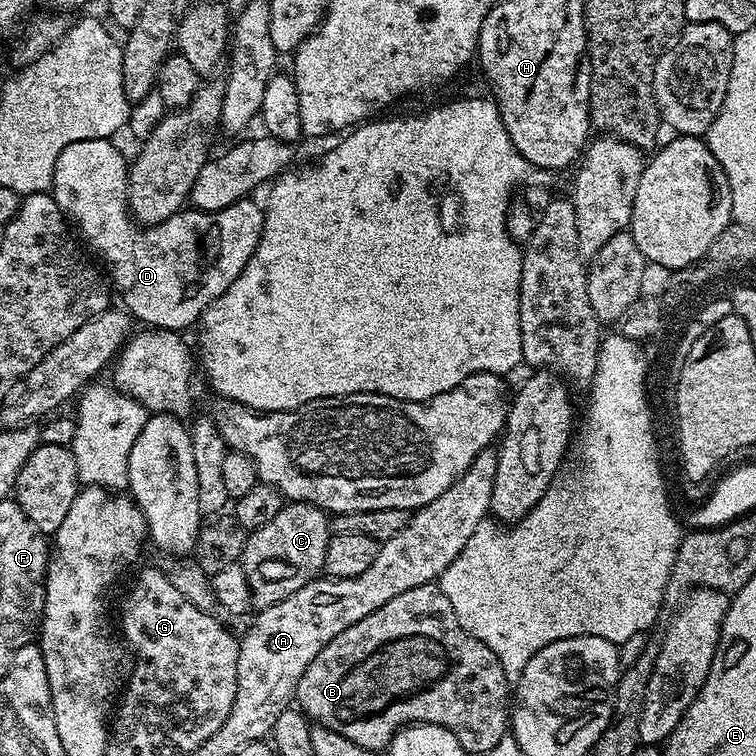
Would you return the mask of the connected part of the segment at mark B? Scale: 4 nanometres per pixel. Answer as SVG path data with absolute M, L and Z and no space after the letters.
M435 583L414 586L414 590L406 590L406 594L398 594L398 598L390 598L386 606L374 610L374 614L366 614L362 622L354 622L354 626L342 630L342 634L338 634L338 638L330 641L322 650L322 654L318 654L318 658L314 658L310 666L306 666L306 674L302 674L298 682L294 700L309 721L315 722L321 728L334 730L334 734L340 734L342 738L354 742L354 746L362 746L374 754L379 753L379 748L380 751L387 749L392 736L401 728L407 728L409 724L437 724L448 728L456 735L458 742L468 754L472 752L483 754L486 750L490 750L510 728L510 682L502 670L502 662L498 662L498 654L494 654L490 646L478 642L478 638L471 636L460 625L454 614L454 606L450 606L450 598L446 598L446 594Z

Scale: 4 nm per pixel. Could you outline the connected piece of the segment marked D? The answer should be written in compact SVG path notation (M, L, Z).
M83 139L82 142L72 142L69 146L66 146L66 149L62 150L62 153L58 156L58 161L55 162L54 178L52 179L52 187L50 189L51 195L58 202L58 206L64 212L65 217L74 223L75 229L77 226L93 250L106 262L113 280L111 280L111 283L114 288L116 286L122 298L123 303L121 302L121 305L127 310L128 314L137 321L142 320L146 323L143 325L156 330L183 331L185 330L184 328L190 327L195 320L197 323L203 317L204 311L232 285L234 278L238 278L238 274L242 274L246 262L250 262L250 258L254 254L262 234L264 208L261 205L256 205L255 199L245 198L217 212L181 210L171 215L166 222L153 225L139 225L132 219L131 212L128 209L128 169L130 166L127 158L125 160L123 154L112 143L114 142L111 139Z

